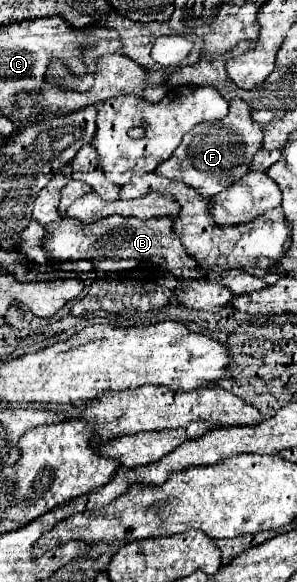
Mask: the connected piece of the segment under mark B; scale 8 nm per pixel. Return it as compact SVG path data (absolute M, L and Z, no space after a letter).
M109 216L93 226L81 226L75 218L59 218L49 224L45 234L45 252L51 262L67 262L67 260L91 260L95 264L95 272L103 278L109 272L133 270L145 264L145 268L159 266L161 270L173 272L177 278L195 280L209 278L209 272L201 270L193 256L183 248L181 240L171 228L169 218L125 218L125 216Z

